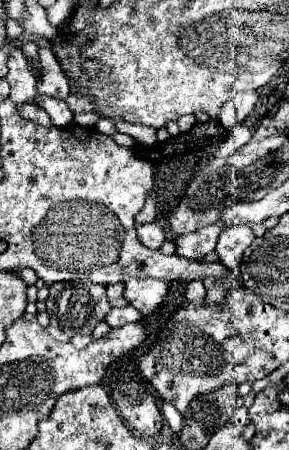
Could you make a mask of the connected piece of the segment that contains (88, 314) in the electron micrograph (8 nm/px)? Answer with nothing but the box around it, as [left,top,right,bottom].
[47,281,111,337]

